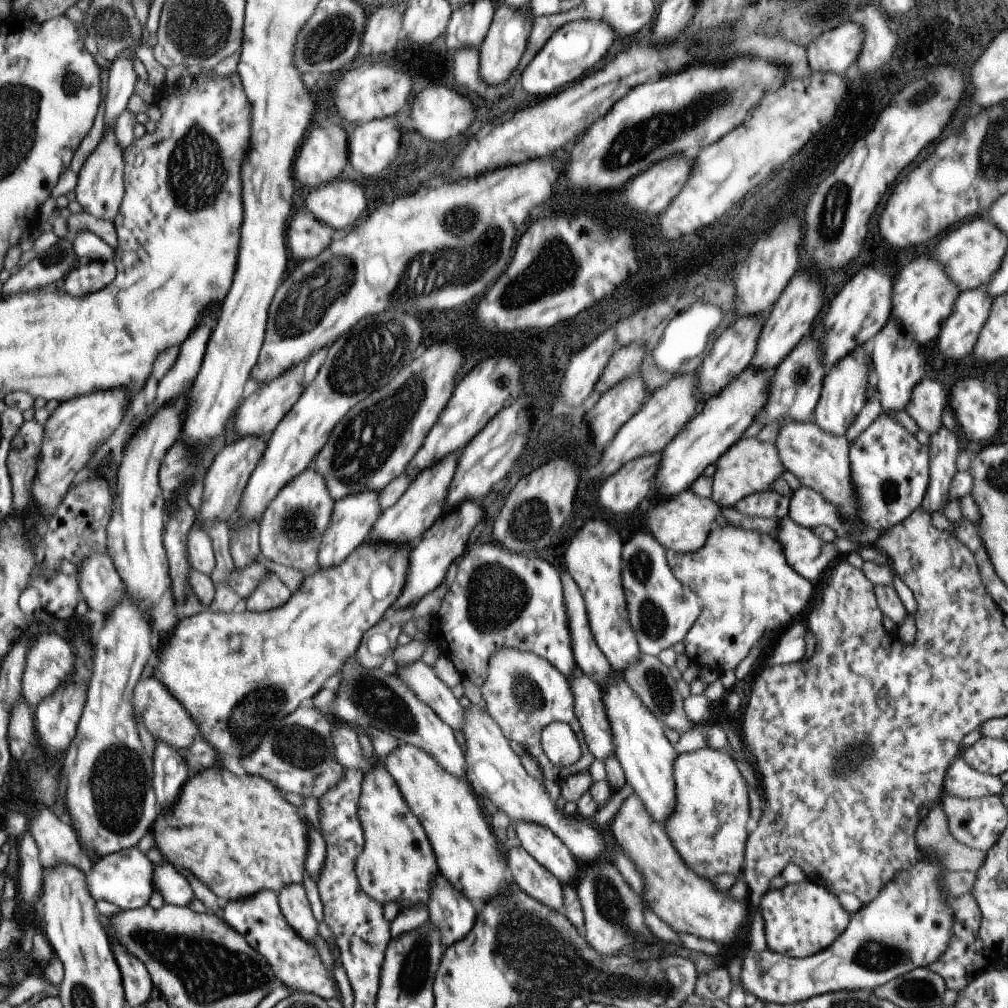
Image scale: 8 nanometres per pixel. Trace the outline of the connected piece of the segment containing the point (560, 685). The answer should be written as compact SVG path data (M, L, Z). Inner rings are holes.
M501 648L501 650L497 650L497 652L491 656L491 660L489 660L488 664L486 681L479 689L483 704L485 704L484 707L487 709L489 716L491 716L501 729L503 736L505 736L508 741L513 740L513 742L521 744L525 754L537 761L545 779L560 783L569 775L588 770L588 766L593 762L594 756L588 749L584 741L582 728L579 726L578 720L573 714L573 695L570 691L568 680L556 668L553 668L553 665L549 664L548 660L539 658L539 656L531 654L531 652L519 652L519 650L515 650L515 648ZM555 721L568 724L574 732L580 746L580 757L571 764L571 766L561 767L560 769L553 766L553 764L547 760L540 745L541 730L550 722Z

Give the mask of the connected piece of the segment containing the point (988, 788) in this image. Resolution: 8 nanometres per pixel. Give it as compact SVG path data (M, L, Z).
M960 754L947 767L942 790L944 794L960 799L979 799L986 796L999 796L1004 783L998 776L980 773L965 764Z

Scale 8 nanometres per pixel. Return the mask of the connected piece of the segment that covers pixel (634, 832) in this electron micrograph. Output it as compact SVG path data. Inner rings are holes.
M629 795L621 802L611 819L611 834L619 844L620 851L641 873L644 881L642 898L661 922L665 922L676 933L694 934L711 940L717 946L727 946L733 942L746 913L745 901L733 900L727 891L713 890L710 881L689 870L673 848L664 824L655 822L648 815L637 795Z

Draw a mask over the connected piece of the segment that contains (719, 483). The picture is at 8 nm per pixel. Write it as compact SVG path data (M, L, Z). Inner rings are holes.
M756 437L740 438L719 456L714 466L710 498L719 507L733 507L747 495L771 490L772 483L785 472L775 445L759 442Z

